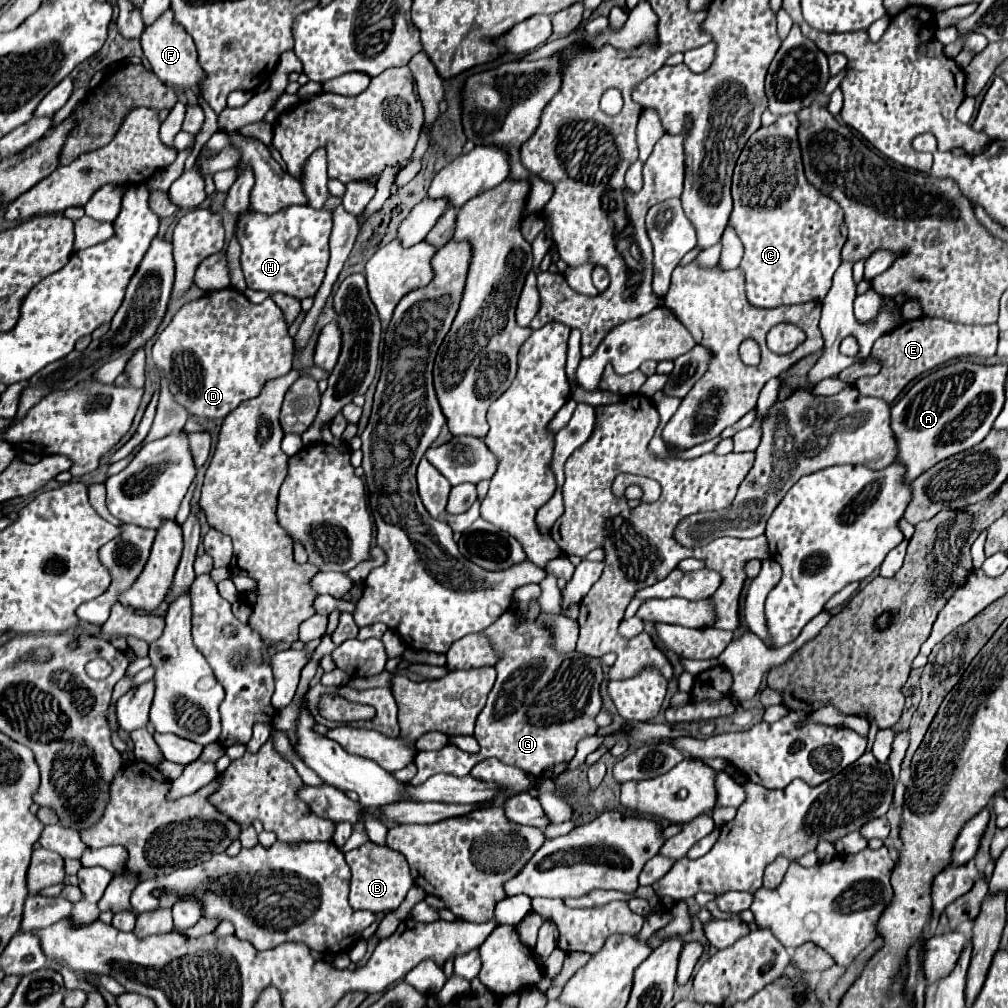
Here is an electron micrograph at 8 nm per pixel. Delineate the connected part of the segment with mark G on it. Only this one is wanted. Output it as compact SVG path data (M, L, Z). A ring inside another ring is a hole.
M527 584L515 592L515 604L507 610L491 628L487 636L499 650L501 660L497 668L497 682L489 692L489 700L477 718L475 738L481 746L479 754L467 754L453 744L439 752L419 752L415 758L417 774L411 784L419 786L435 772L453 776L467 776L469 770L489 756L499 758L505 764L513 764L527 774L539 778L547 766L571 762L575 746L581 738L597 732L595 716L601 712L603 700L599 684L605 680L603 664L599 658L585 656L581 652L559 654L549 628L539 626L537 620L525 620L523 612L531 600L539 600L541 586ZM521 620L519 626L515 622ZM565 672L565 686L563 686ZM581 690L581 692L575 692Z

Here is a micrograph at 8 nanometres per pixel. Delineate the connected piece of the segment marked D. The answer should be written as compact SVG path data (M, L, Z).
M233 288L215 290L209 296L185 304L155 340L153 360L167 376L177 402L197 418L225 418L243 400L259 396L265 382L279 378L293 368L291 336L279 306L275 306L271 298L261 304L253 304Z

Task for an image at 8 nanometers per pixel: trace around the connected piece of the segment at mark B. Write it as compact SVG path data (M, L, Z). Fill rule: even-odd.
M365 842L363 846L351 850L345 854L345 862L351 868L351 882L349 882L349 904L355 910L369 910L369 912L391 912L395 910L407 890L413 886L411 874L409 874L409 864L403 854L391 852L385 846Z

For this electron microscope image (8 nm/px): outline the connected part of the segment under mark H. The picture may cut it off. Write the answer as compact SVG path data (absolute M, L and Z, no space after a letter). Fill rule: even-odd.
M333 196L327 200L323 210L295 206L271 216L263 216L259 212L245 214L237 224L237 240L243 248L241 268L247 288L263 290L267 294L283 292L297 300L315 296L329 260L327 240L331 234L331 210L339 204L341 200Z

